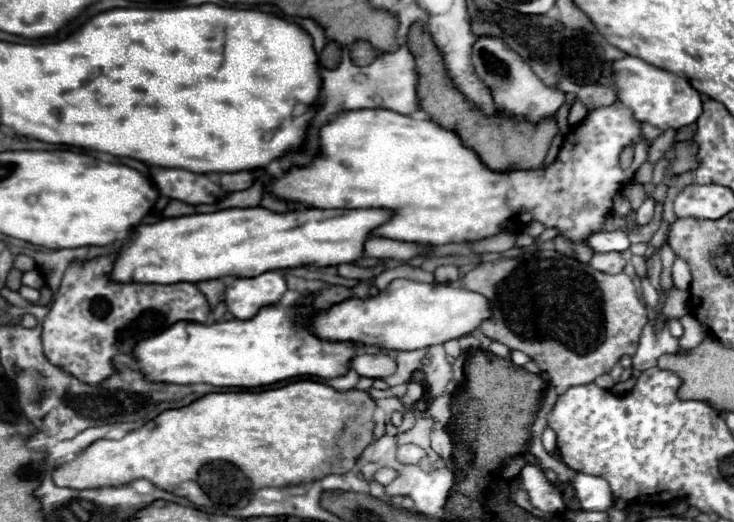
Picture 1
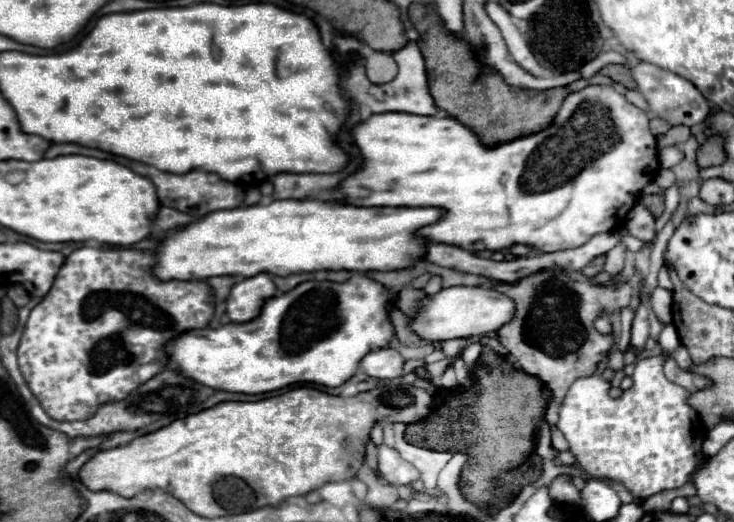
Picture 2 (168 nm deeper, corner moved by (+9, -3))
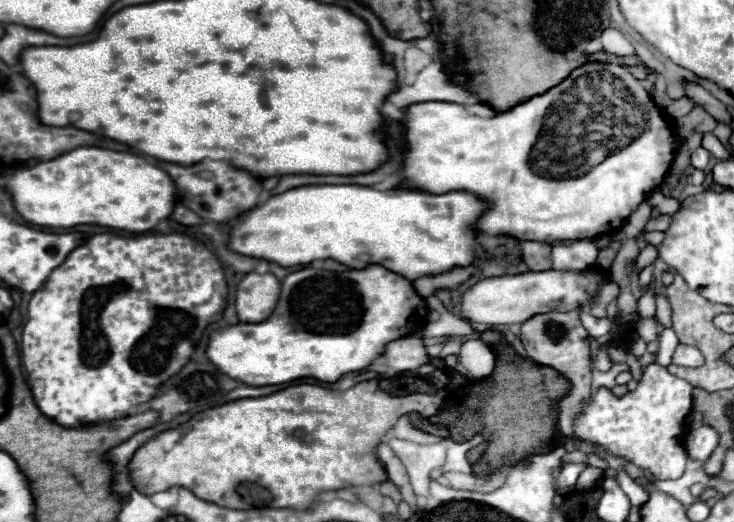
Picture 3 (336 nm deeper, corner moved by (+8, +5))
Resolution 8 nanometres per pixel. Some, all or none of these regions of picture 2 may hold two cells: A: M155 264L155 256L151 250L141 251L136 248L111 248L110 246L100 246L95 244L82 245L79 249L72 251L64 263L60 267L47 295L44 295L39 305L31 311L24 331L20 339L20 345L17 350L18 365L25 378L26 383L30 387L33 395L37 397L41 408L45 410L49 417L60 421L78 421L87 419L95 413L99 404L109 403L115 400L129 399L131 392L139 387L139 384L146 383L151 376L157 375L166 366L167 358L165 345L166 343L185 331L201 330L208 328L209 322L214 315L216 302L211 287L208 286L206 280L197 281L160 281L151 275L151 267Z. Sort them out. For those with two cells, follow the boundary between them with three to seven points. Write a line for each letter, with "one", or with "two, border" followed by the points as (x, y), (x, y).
A: one

